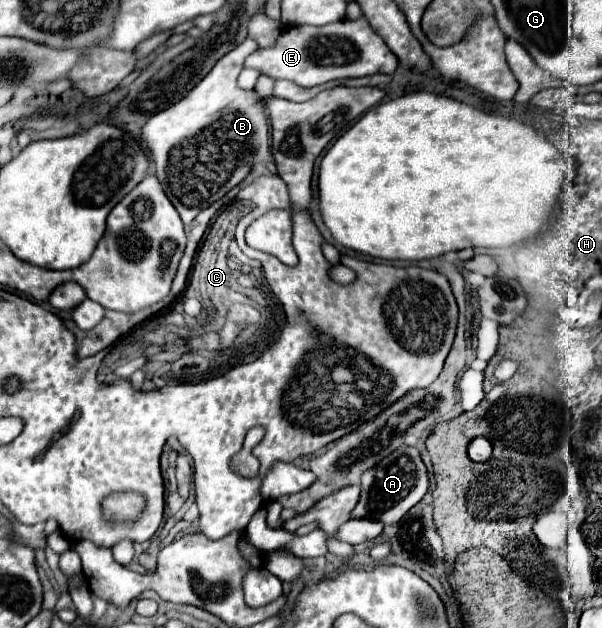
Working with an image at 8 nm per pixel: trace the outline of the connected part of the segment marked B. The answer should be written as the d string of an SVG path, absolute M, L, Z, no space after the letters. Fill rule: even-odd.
M248 37L226 53L182 101L156 113L142 127L142 143L152 155L156 177L164 185L166 197L180 213L184 225L236 187L256 161L266 161L268 169L274 167L268 151L268 123L262 97L258 97L256 91L242 91L236 85L244 59L254 49L258 49L258 45ZM178 145L180 157L176 155ZM170 151L172 171L168 171Z

